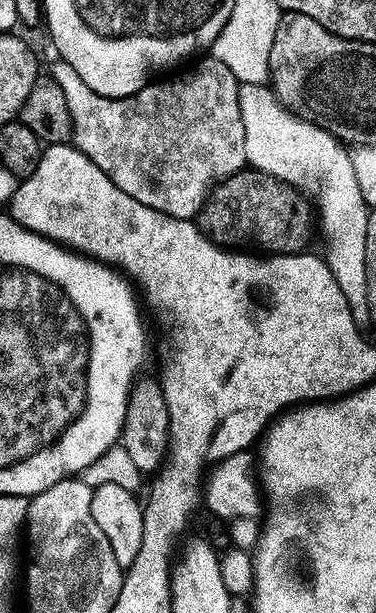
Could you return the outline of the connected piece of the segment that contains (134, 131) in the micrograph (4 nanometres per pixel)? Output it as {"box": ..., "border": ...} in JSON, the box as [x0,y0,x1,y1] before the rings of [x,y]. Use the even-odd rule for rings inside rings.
{"box":[52,56,247,219],"border":[[[213,56],[202,57],[179,78],[170,78],[167,82],[151,80],[127,98],[100,96],[88,88],[80,76],[76,76],[76,68],[67,62],[55,61],[52,70],[56,84],[60,84],[64,92],[64,100],[68,100],[68,112],[74,125],[73,145],[84,152],[84,156],[88,156],[88,160],[92,160],[92,164],[96,164],[96,168],[100,168],[100,172],[104,172],[108,180],[116,184],[116,188],[128,192],[132,200],[140,200],[140,204],[156,208],[173,218],[193,219],[201,209],[210,187],[247,165],[238,78],[232,76],[228,64],[220,64],[220,60]]]}

